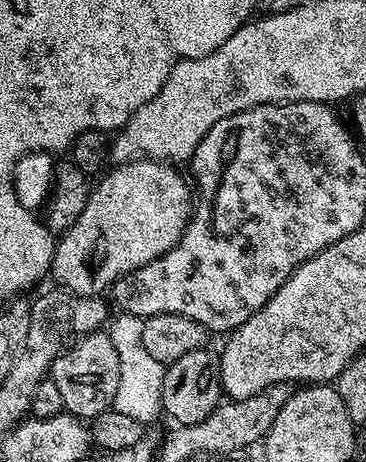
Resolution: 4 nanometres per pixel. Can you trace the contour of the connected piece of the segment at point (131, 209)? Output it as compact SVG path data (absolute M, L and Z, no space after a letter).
M133 157L128 163L113 166L113 171L109 170L99 180L101 183L89 190L82 217L78 217L78 221L56 239L50 275L60 282L57 284L63 290L73 291L81 297L103 296L126 273L150 265L150 261L162 258L171 247L179 244L192 217L194 198L192 187L184 180L183 173L172 167L175 166L168 161Z

